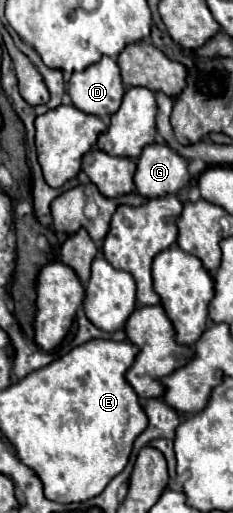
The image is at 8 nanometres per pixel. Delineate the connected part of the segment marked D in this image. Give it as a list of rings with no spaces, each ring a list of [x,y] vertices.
[[[102,57],[88,69],[74,73],[68,81],[72,103],[90,115],[106,117],[118,111],[124,95],[120,67],[112,57]]]

